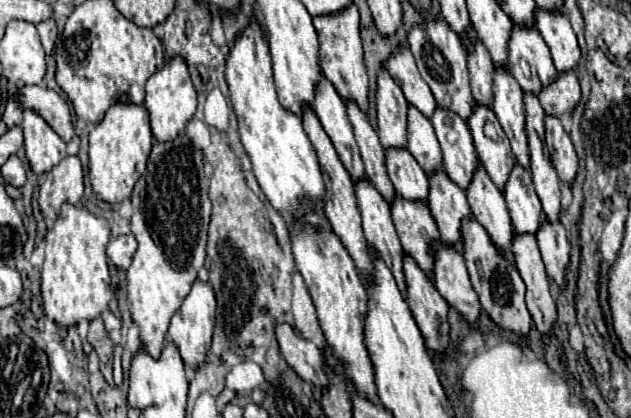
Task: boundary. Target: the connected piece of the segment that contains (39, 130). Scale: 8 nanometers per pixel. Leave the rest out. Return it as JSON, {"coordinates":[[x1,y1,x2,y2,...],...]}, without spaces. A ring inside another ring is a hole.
{"coordinates":[[25,110,21,126,23,126,27,160,35,174,49,172,55,164,67,158,65,142,39,114,35,114,33,110]]}

